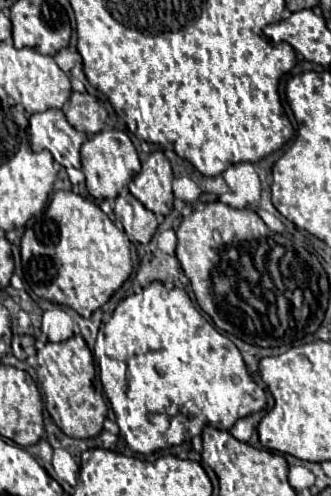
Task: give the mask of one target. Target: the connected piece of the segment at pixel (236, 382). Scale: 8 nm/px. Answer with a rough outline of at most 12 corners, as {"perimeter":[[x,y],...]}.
{"perimeter":[[183,289],[123,299],[93,351],[149,455],[265,407]]}

